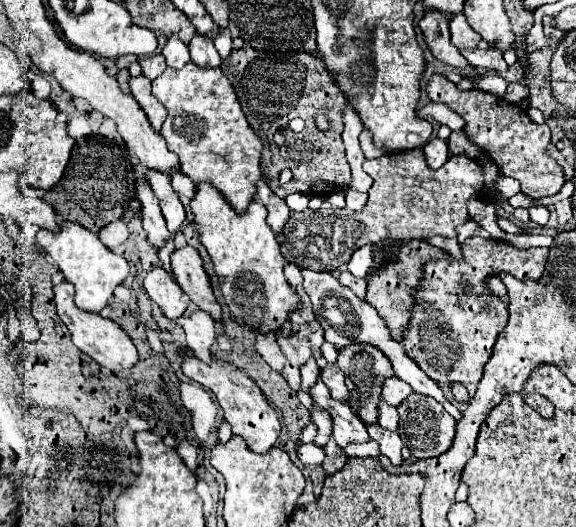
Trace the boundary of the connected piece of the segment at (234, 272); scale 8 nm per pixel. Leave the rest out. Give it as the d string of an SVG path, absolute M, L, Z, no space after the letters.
M210 181L198 183L190 207L200 231L200 241L214 261L224 301L234 319L246 321L258 333L268 333L272 329L286 333L288 317L296 311L300 297L284 277L282 267L286 259L280 253L280 243L274 231L270 231L266 223L266 207L254 199L246 211L238 213Z

